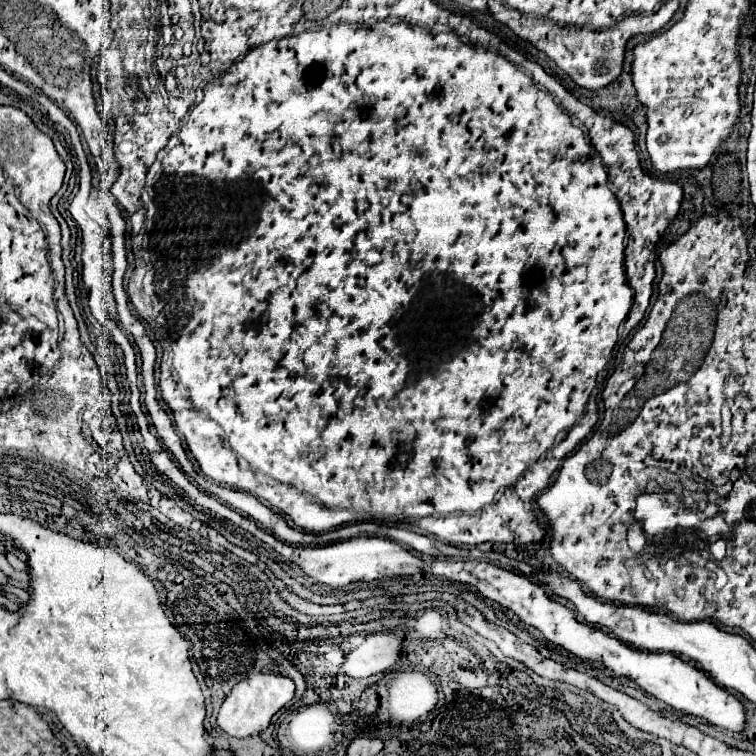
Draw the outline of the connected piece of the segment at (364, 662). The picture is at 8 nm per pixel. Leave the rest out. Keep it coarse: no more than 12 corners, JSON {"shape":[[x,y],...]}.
{"shape":[[392,632],[370,634],[346,656],[344,672],[368,678],[404,656]]}

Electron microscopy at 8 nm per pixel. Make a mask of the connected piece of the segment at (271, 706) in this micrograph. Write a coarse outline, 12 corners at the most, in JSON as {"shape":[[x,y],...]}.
{"shape":[[254,674],[230,690],[216,722],[234,738],[268,728],[294,682]]}

